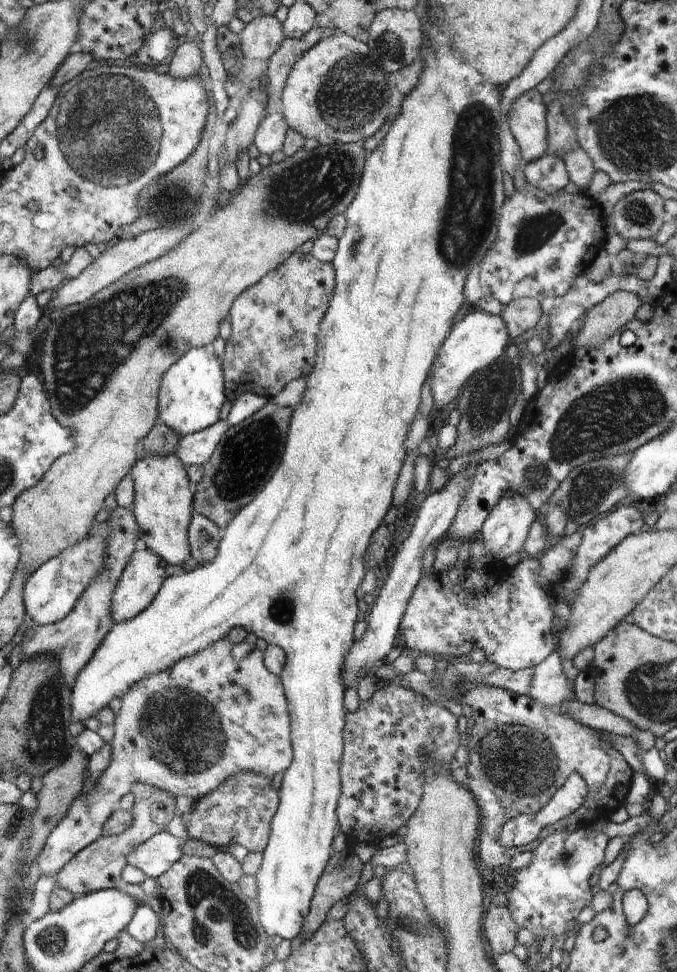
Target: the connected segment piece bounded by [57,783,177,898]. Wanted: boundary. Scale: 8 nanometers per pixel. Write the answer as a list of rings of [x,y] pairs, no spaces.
[[[134,784],[132,794],[136,797],[131,813],[131,825],[117,835],[101,836],[84,850],[78,852],[70,859],[60,871],[57,872],[57,884],[72,892],[77,898],[94,891],[118,889],[123,868],[127,865],[127,856],[151,836],[166,830],[168,823],[175,815],[177,797],[168,791],[144,784]]]

